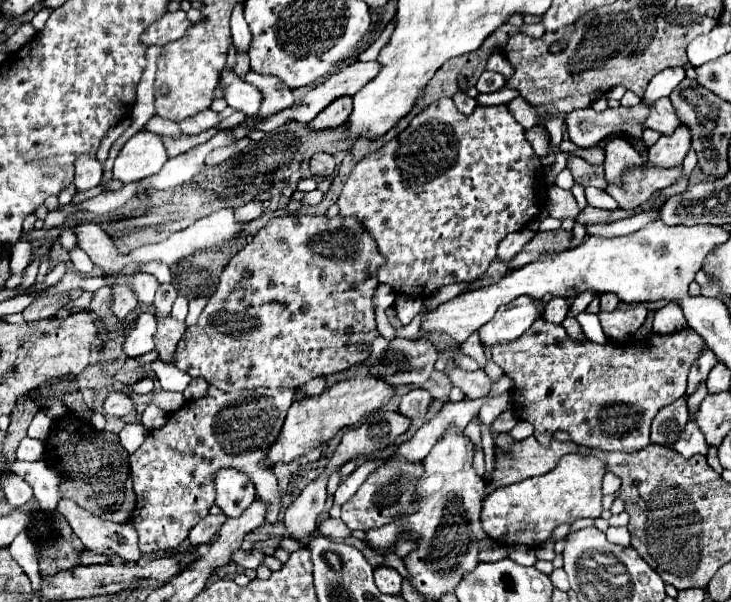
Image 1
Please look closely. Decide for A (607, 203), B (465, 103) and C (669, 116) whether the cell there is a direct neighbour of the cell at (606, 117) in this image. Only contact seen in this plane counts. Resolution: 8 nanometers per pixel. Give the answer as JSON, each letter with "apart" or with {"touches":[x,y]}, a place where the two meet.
{"A":"apart","B":"apart","C":{"touches":[646,116]}}

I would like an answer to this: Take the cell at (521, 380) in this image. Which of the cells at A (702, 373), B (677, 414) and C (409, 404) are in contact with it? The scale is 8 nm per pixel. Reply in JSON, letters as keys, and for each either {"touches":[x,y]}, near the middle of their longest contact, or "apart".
{"A":{"touches":[691,368]},"B":{"touches":[658,413]},"C":"apart"}

